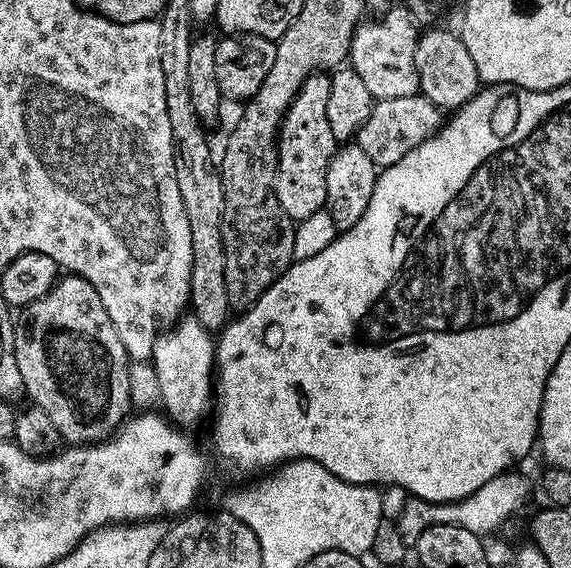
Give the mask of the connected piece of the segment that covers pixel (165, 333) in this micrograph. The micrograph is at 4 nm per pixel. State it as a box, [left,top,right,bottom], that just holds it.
[149,316,216,428]

